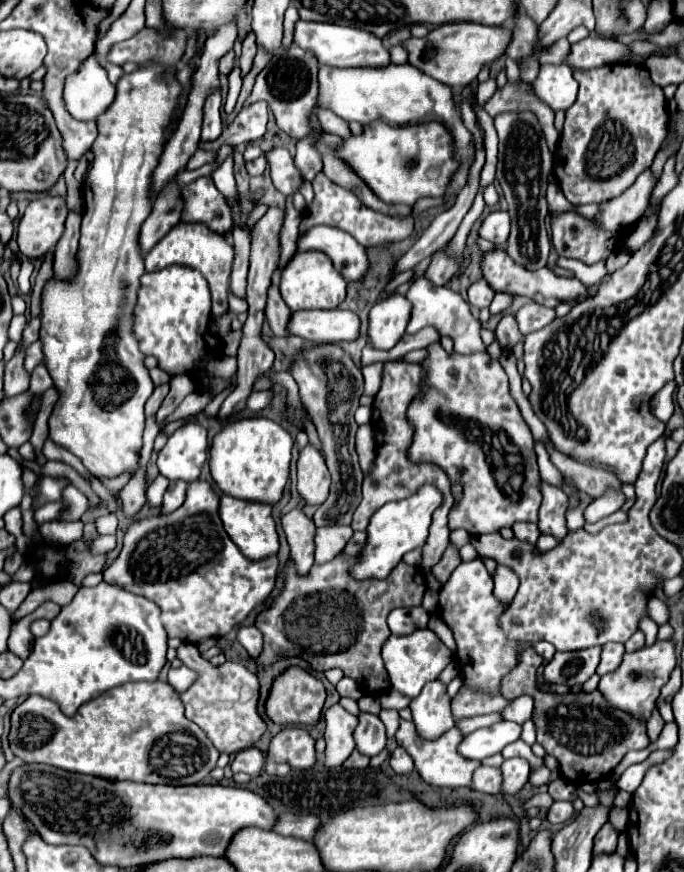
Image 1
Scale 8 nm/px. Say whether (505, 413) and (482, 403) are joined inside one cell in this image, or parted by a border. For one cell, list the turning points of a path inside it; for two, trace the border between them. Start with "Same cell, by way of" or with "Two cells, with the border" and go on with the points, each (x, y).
Same cell, by way of (488, 421)

